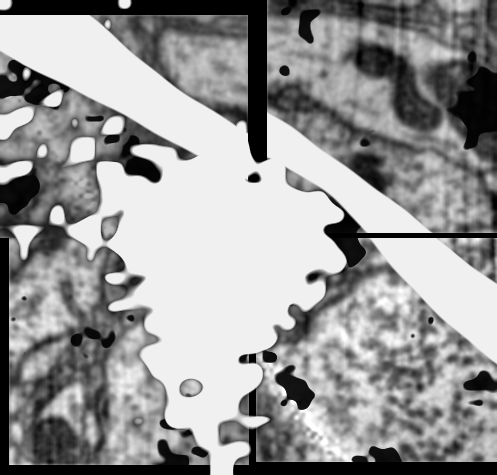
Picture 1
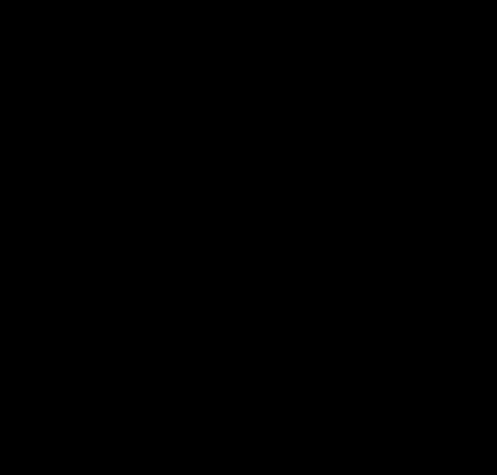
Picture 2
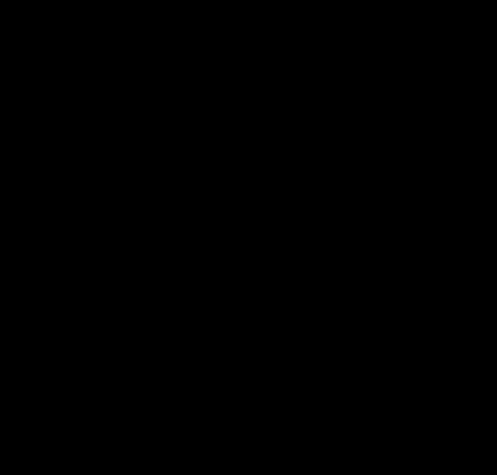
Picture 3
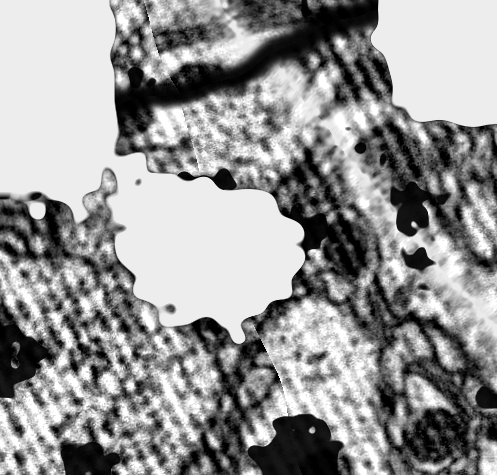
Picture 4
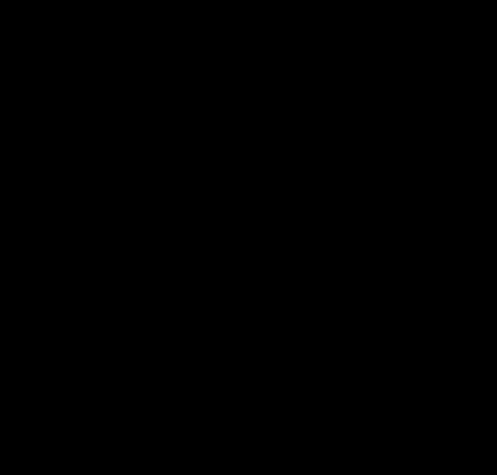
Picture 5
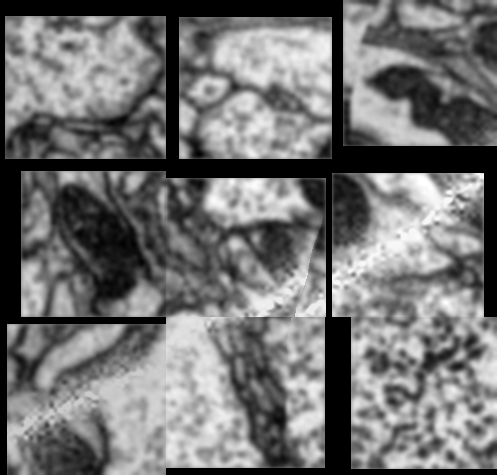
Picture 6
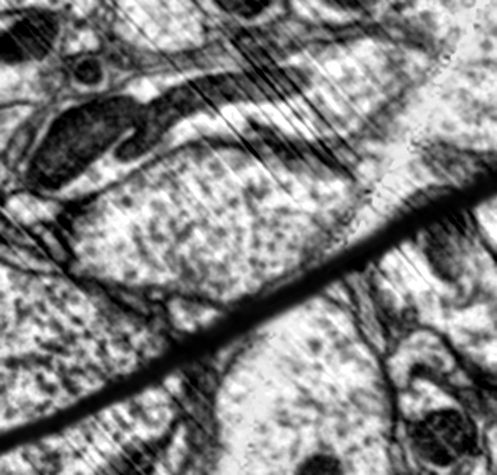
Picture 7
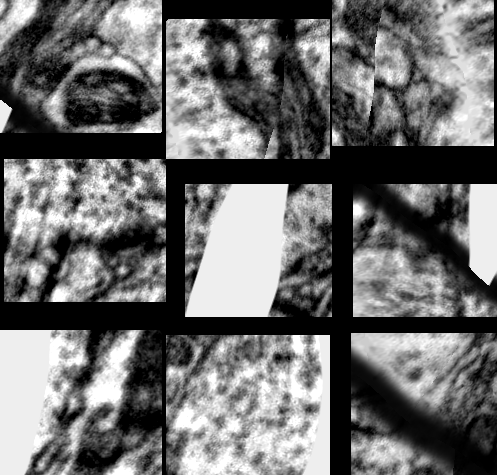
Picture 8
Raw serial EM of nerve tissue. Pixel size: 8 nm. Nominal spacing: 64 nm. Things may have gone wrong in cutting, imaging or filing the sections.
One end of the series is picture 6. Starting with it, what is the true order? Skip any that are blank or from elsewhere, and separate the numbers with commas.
6, 1, 4, 7, 8

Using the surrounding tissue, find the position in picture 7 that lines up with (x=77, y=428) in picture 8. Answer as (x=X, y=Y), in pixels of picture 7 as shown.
(x=154, y=146)

